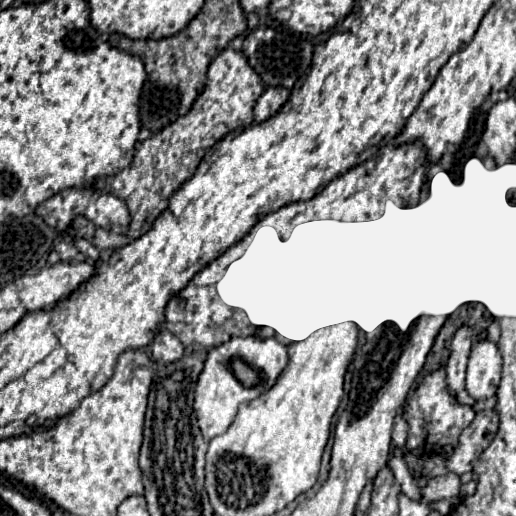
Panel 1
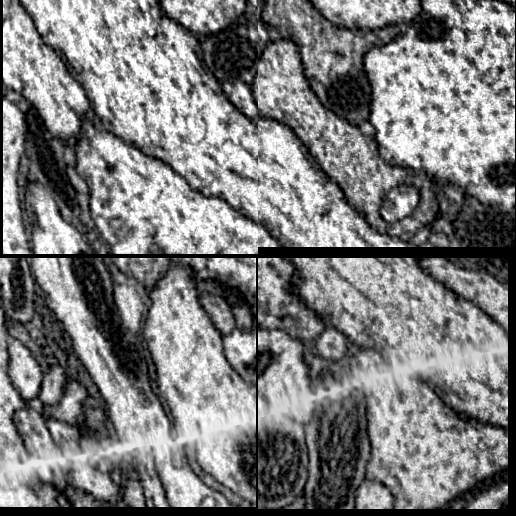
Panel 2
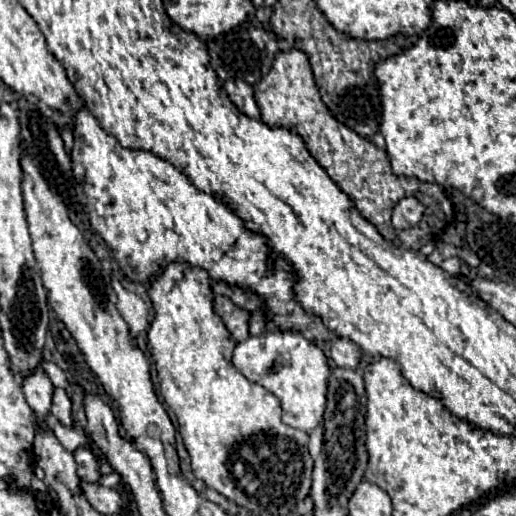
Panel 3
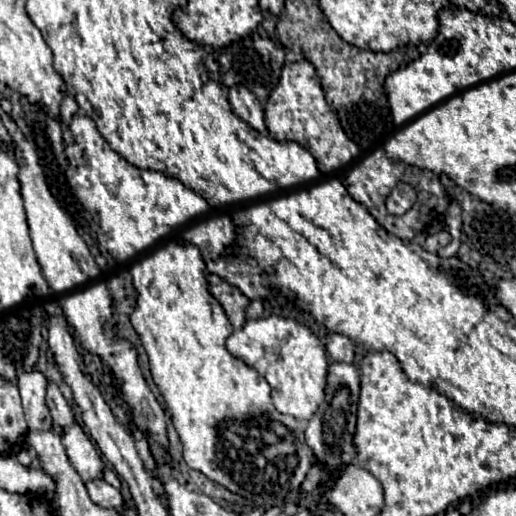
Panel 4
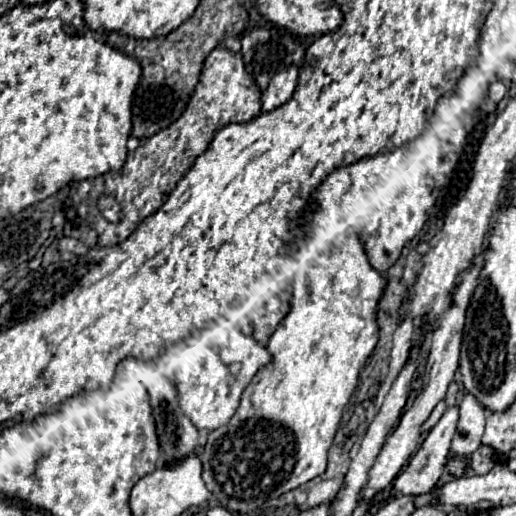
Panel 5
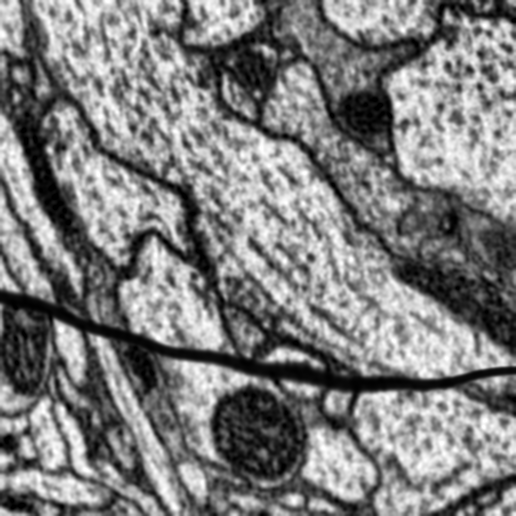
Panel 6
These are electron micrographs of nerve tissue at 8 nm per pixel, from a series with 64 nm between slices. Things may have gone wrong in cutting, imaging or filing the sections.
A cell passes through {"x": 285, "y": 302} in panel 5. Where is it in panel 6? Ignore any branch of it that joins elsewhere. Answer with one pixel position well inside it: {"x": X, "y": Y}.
{"x": 247, "y": 334}

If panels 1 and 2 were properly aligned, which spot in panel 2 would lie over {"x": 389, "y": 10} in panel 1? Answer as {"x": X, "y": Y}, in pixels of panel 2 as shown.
{"x": 123, "y": 7}

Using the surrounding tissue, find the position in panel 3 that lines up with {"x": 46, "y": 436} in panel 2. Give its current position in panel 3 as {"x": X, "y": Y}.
{"x": 54, "y": 443}

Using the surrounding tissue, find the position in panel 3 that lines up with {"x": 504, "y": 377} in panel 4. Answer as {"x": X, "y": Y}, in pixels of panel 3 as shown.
{"x": 508, "y": 384}

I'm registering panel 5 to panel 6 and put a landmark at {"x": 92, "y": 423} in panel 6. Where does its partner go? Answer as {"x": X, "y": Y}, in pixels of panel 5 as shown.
{"x": 420, "y": 434}

